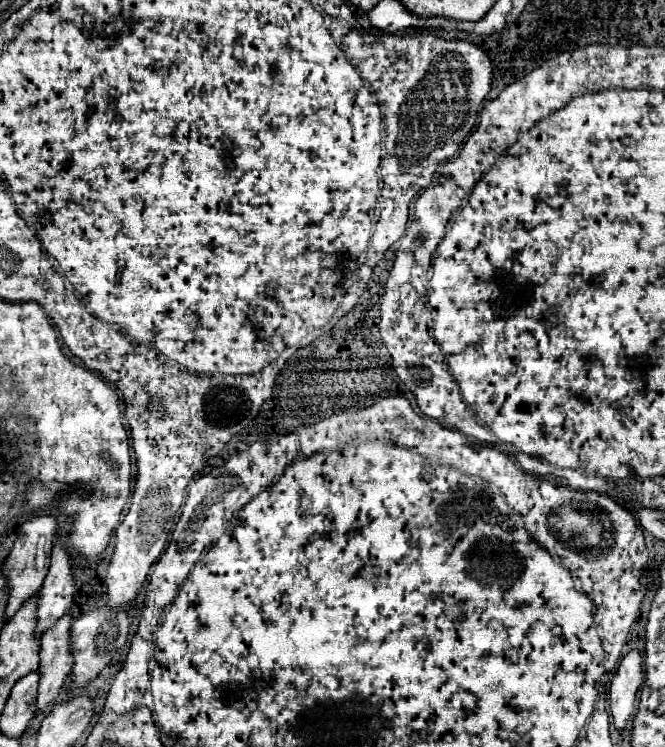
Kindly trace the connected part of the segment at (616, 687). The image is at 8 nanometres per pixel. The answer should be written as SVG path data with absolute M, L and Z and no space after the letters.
M632 649L620 661L620 667L610 683L610 715L618 731L624 731L628 725L628 719L634 713L636 693L642 687L642 683L644 683L642 655L638 649Z

